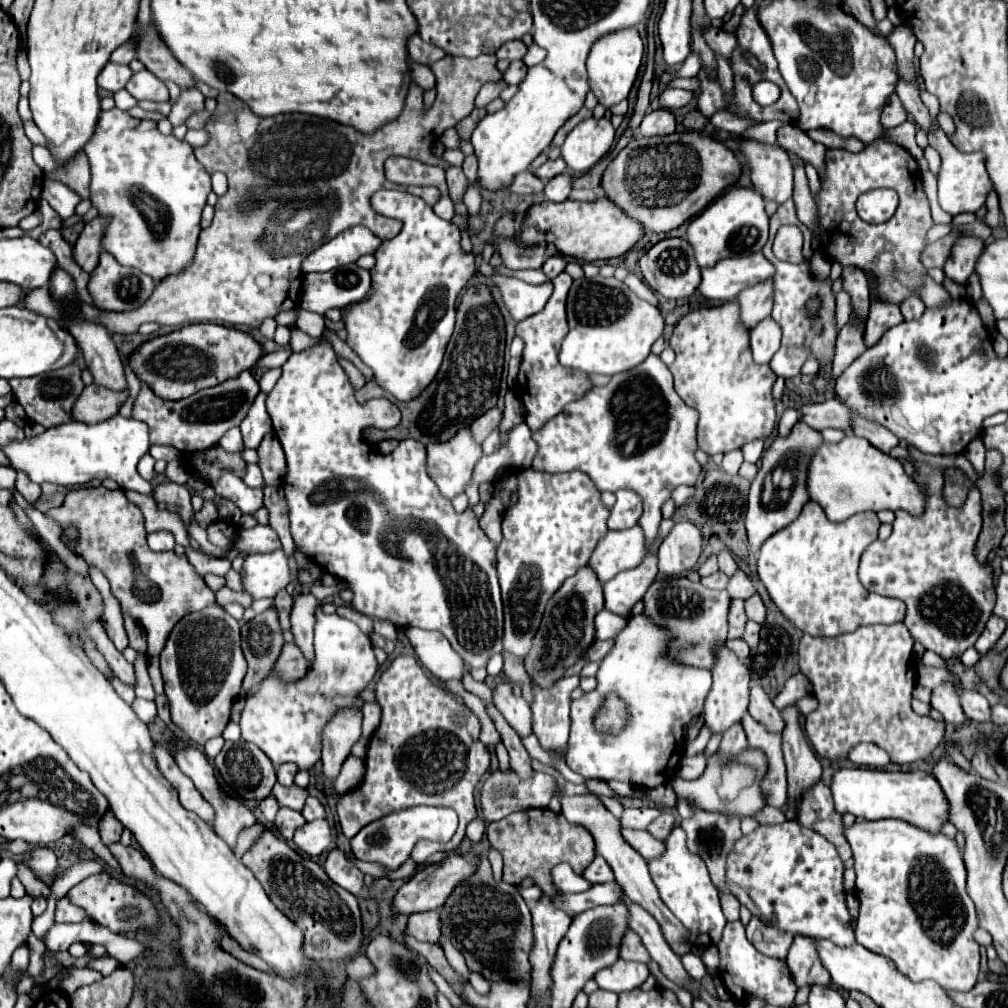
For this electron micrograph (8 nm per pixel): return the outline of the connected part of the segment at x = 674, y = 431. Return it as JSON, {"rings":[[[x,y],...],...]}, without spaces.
{"rings":[[[651,353],[639,367],[633,367],[621,375],[615,375],[609,381],[609,385],[593,387],[583,399],[565,405],[565,411],[561,411],[561,415],[553,417],[549,423],[545,423],[541,431],[533,433],[533,437],[539,443],[539,453],[533,459],[533,469],[541,469],[547,473],[583,471],[593,479],[593,483],[597,485],[601,493],[629,489],[629,491],[635,491],[643,501],[641,529],[645,535],[645,557],[641,565],[619,573],[617,577],[613,577],[611,581],[603,585],[605,609],[621,615],[623,619],[631,617],[633,605],[643,599],[645,591],[651,587],[651,583],[657,577],[657,555],[651,551],[651,547],[659,535],[661,505],[671,497],[671,491],[675,487],[695,485],[701,475],[701,465],[695,459],[697,419],[699,419],[697,411],[685,405],[685,401],[673,391],[673,377],[669,367],[657,355]]]}

